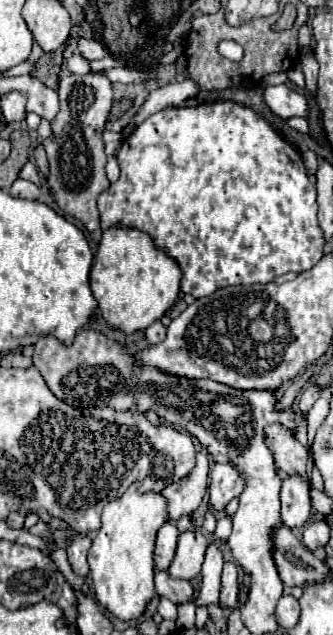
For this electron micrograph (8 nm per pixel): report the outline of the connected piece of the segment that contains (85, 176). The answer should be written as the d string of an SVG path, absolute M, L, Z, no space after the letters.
M69 74L59 82L59 102L61 110L53 122L53 134L43 142L51 170L47 186L51 188L57 206L69 216L85 222L83 226L89 232L89 238L97 244L101 240L101 228L95 200L109 188L109 180L105 176L107 156L103 152L101 132L111 110L113 88L105 74Z

